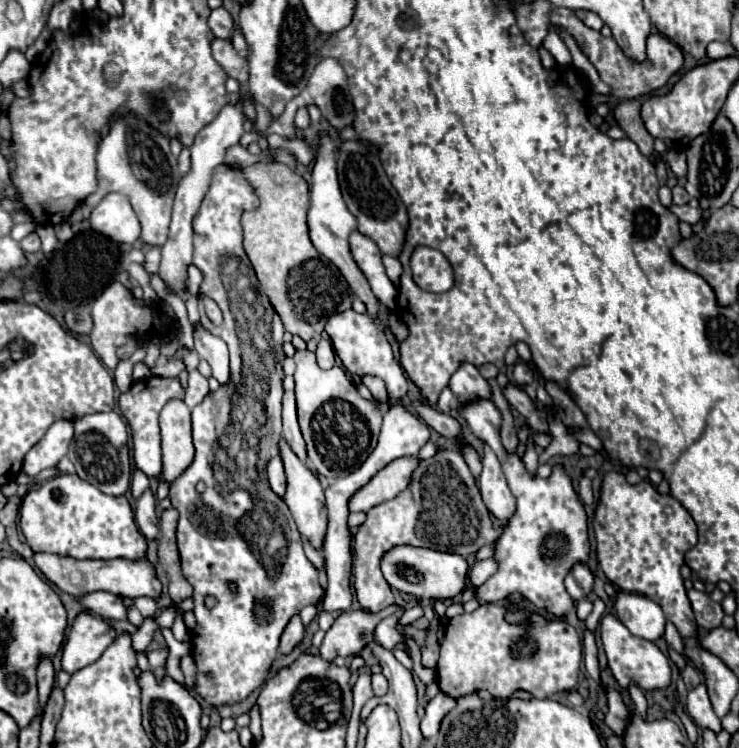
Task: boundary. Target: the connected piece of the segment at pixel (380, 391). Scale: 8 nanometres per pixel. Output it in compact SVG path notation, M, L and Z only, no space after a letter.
M363 376L363 384L371 390L371 394L377 398L377 400L387 400L387 392L385 392L385 384L383 380L379 380L377 376Z

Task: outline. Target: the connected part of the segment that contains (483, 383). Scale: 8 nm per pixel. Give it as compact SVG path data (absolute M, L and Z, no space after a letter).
M459 364L457 372L449 380L449 388L459 402L467 402L473 398L491 398L491 388L487 380L473 364Z

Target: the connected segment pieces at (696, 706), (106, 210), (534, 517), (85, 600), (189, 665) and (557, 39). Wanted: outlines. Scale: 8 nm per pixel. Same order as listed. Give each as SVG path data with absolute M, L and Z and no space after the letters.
M699 684L693 690L689 690L689 696L687 696L687 712L697 722L697 726L709 728L713 732L719 732L721 730L721 720L715 716L713 708L711 708L711 702L709 702L705 684Z
M119 192L107 194L91 212L91 228L109 236L117 244L135 244L141 234L139 218L127 196Z
M475 400L475 404L467 404L467 408L459 408L459 404L457 404L457 410L459 410L459 414L467 420L467 424L469 424L469 428L473 430L473 434L477 436L477 438L481 438L481 440L485 440L489 446L491 446L491 450L497 454L497 458L501 460L501 464L503 464L503 472L505 472L505 478L507 478L507 482L509 482L509 488L511 488L511 492L513 492L513 496L517 498L517 510L515 510L515 514L509 518L509 526L507 526L507 530L499 536L499 540L497 540L497 548L495 548L495 558L499 560L499 570L487 580L487 582L483 582L479 588L477 588L477 596L479 596L479 600L481 602L503 602L503 600L507 600L513 592L519 592L527 602L531 602L539 612L543 612L545 614L545 610L547 612L551 612L551 614L555 614L557 618L559 616L563 616L563 614L567 614L571 608L573 608L573 600L571 600L571 596L567 594L567 590L565 590L565 586L563 586L563 578L565 578L565 574L573 568L573 564L575 562L587 562L587 558L589 558L589 534L587 534L587 514L585 514L585 508L583 508L583 504L581 504L581 498L575 494L575 490L573 490L573 486L571 486L571 480L569 480L569 476L563 472L563 468L561 466L557 466L557 468L553 468L553 474L549 476L549 478L531 478L529 474L527 474L527 470L525 470L525 466L523 466L523 460L521 458L517 458L517 454L505 454L505 450L503 450L503 446L501 446L501 438L499 438L499 428L501 428L501 414L499 414L499 410L495 408L495 404L491 402L491 400Z
M89 592L79 602L85 610L95 612L103 618L113 618L113 620L125 618L125 606L123 606L121 598L111 592Z
M183 656L179 660L179 666L181 666L181 672L185 674L185 686L191 690L195 686L195 662L191 656Z
M551 30L551 32L545 36L543 48L547 48L547 50L553 54L553 58L557 60L559 66L569 66L569 64L571 64L571 54L569 54L565 42L561 40L561 36L559 36L557 32Z

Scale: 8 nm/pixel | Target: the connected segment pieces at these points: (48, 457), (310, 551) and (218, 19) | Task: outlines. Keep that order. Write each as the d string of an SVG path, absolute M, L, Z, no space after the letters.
M57 420L49 426L45 436L27 452L25 456L25 474L39 474L45 468L53 468L65 454L67 446L73 440L73 422Z
M303 538L303 548L305 548L307 558L309 558L309 560L311 560L319 570L321 570L321 566L323 566L323 556L321 556L321 552L319 552L319 550L315 550L307 538Z
M225 8L211 10L207 24L217 38L231 38L233 36L233 18Z

